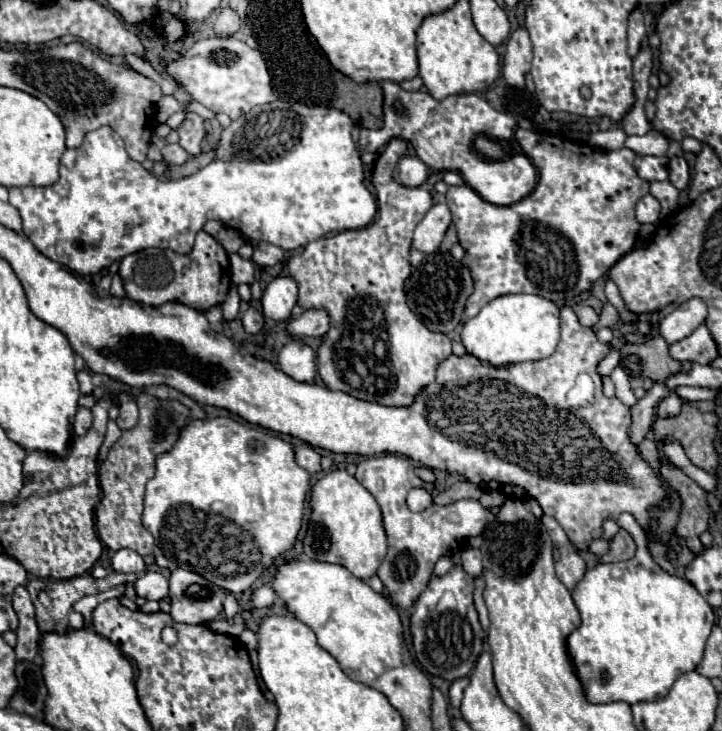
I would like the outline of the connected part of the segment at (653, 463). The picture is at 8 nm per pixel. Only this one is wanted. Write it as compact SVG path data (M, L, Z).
M645 438L645 440L637 446L637 452L639 452L639 456L641 456L645 462L649 462L649 466L651 466L658 478L660 478L659 446L657 446L657 442L655 442L653 438Z

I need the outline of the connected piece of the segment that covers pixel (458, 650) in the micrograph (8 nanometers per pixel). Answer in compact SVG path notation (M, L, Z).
M455 564L445 576L431 574L427 588L417 598L411 614L411 636L415 658L427 674L453 682L473 670L485 638L473 604L473 588L473 578Z

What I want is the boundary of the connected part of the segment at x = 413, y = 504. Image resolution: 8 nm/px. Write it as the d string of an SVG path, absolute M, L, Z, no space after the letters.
M421 488L411 490L409 496L407 496L407 506L409 506L411 512L423 512L431 504L433 504L433 496L427 490L421 490Z

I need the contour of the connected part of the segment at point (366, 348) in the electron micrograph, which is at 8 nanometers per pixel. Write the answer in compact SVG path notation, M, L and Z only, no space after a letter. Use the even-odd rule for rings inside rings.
M393 138L379 154L373 168L373 186L377 190L379 212L373 224L361 230L345 230L335 236L327 236L309 242L299 256L289 260L291 278L299 284L299 306L301 308L323 308L331 316L331 328L323 336L317 350L317 368L321 380L331 390L341 390L359 400L375 402L381 406L409 406L415 396L435 380L437 364L451 356L451 340L445 334L431 332L417 320L405 302L403 282L411 274L409 252L415 226L423 220L425 212L433 206L431 194L423 188L407 188L393 180L393 170L401 156L409 150L407 142Z

